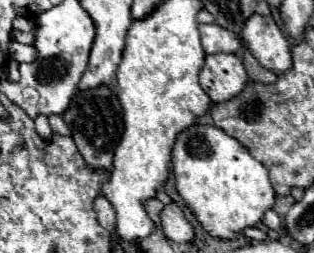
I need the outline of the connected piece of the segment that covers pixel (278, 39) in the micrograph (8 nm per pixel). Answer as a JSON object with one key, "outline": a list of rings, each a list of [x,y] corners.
{"outline":[[[250,17],[250,21],[246,21],[246,25],[242,27],[242,35],[246,49],[254,53],[254,57],[258,57],[262,67],[278,75],[292,67],[290,43],[272,17]]]}

